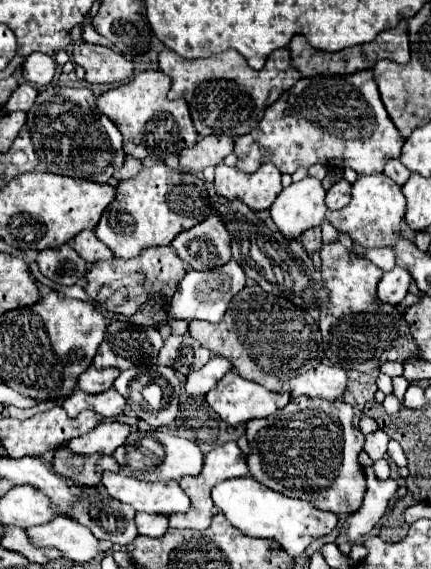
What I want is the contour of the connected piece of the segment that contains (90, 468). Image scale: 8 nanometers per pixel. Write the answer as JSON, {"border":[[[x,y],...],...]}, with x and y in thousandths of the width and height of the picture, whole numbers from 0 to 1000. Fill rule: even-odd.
{"border":[[[155,786],[128,793],[123,828],[193,856],[220,856],[234,845],[239,824],[276,824],[258,800],[179,800]]]}

